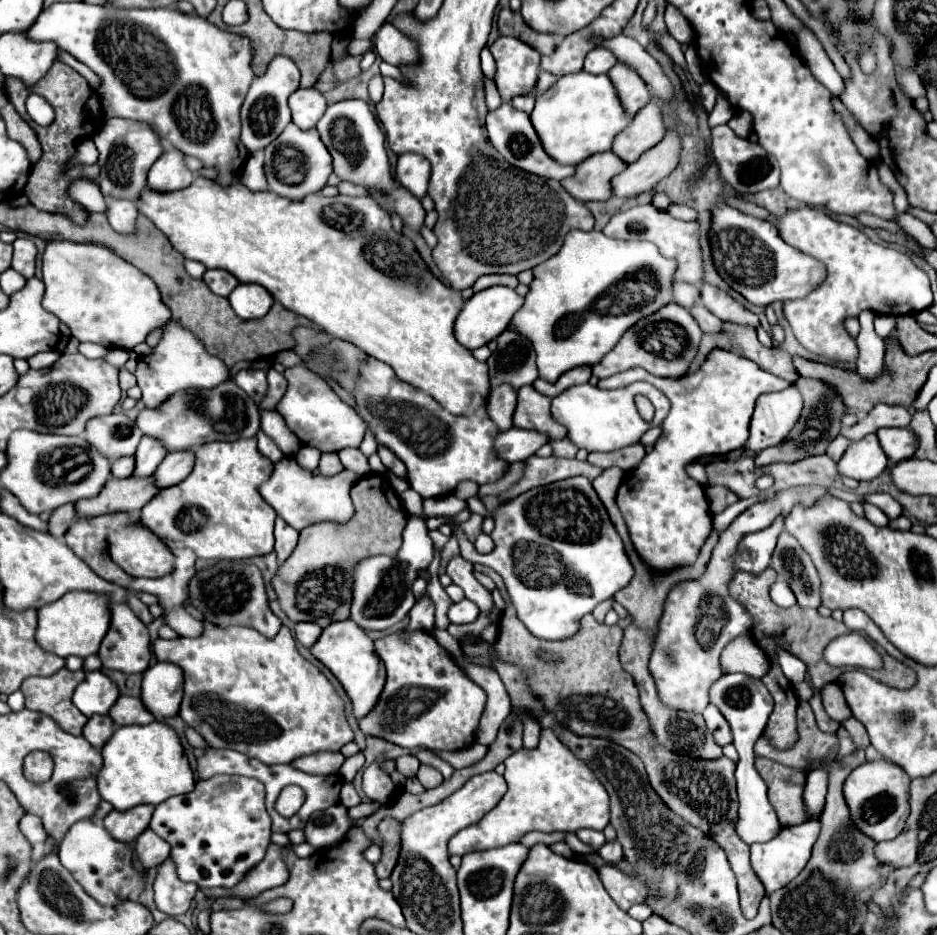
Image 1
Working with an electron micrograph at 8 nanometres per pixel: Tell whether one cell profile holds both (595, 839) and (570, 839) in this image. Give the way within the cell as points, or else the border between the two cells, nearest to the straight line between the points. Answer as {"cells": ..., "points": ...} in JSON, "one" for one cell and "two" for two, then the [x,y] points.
{"cells":"two","points":[[575,834],[584,844],[590,846],[590,848],[593,848],[596,852]]}

